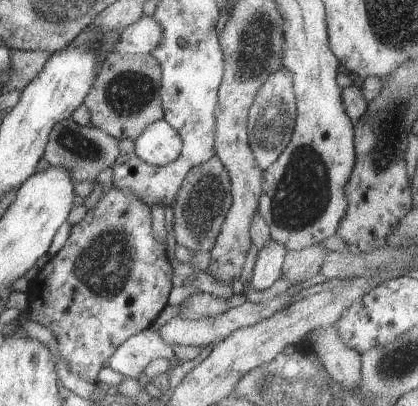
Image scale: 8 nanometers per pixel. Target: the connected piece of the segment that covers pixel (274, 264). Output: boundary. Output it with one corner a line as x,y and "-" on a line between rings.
271,238
257,252
254,276
250,284
259,291
270,288
276,280
281,278
281,270
287,252
287,248
282,243

